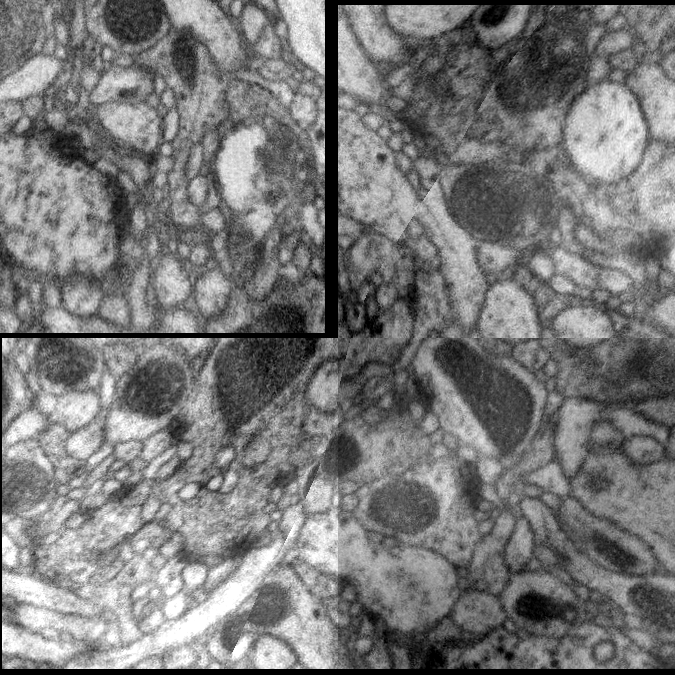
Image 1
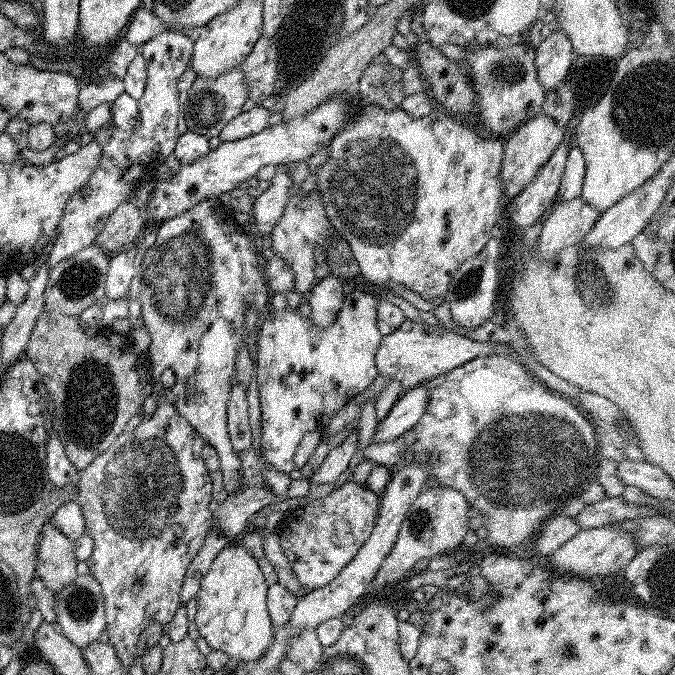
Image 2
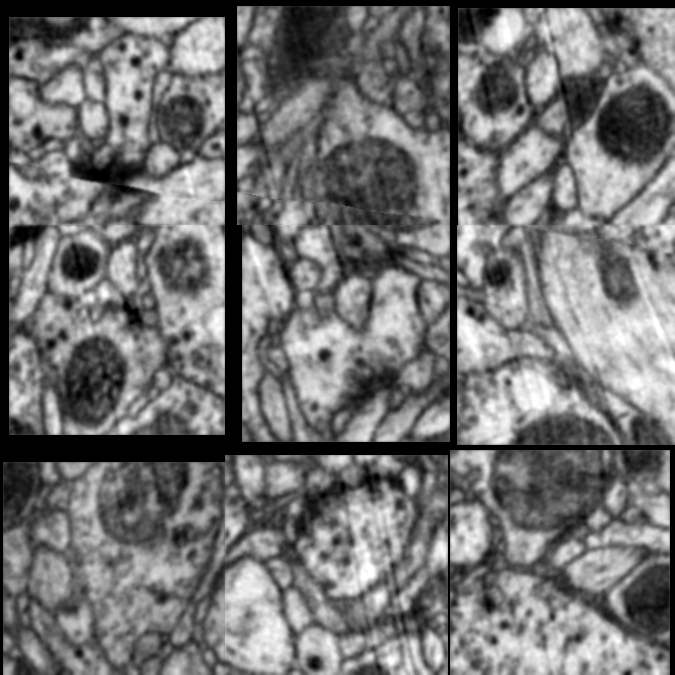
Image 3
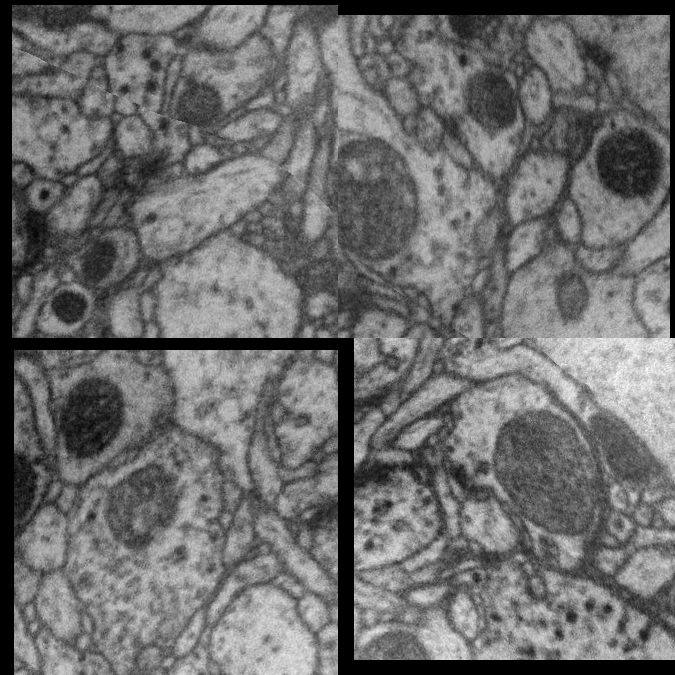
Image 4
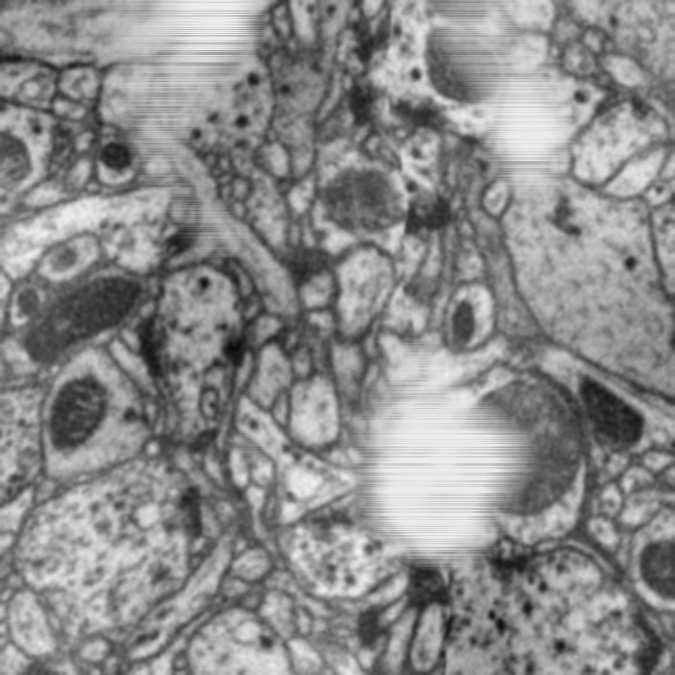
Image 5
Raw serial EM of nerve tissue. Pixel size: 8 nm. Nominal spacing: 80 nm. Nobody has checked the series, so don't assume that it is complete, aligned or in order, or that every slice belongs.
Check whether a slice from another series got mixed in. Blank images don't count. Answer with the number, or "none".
1

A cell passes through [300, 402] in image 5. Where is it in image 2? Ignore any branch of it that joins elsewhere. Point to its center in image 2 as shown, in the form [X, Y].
[325, 305]

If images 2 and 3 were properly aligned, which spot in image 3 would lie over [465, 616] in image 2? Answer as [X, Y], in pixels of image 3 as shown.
[483, 628]

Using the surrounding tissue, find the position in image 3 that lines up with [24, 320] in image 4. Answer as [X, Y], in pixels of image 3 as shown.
[30, 280]

